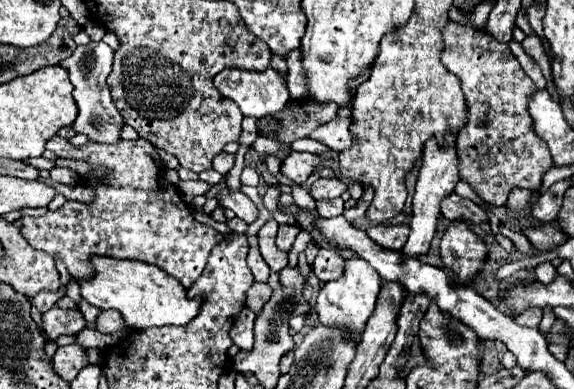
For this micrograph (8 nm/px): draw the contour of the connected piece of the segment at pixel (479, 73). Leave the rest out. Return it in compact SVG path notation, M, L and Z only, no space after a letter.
M450 21L448 25L444 25L444 45L446 47L444 47L442 63L448 71L452 71L460 79L462 91L466 95L466 105L468 105L468 123L464 131L460 131L458 135L458 157L460 157L462 181L470 183L474 191L482 197L482 201L488 205L506 205L508 195L514 187L538 191L542 185L542 175L548 169L552 169L554 163L552 163L548 145L536 135L532 127L532 117L528 113L528 99L536 91L536 85L522 71L510 47L506 43L496 41L492 35L484 31Z

